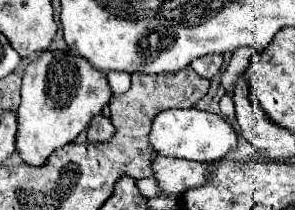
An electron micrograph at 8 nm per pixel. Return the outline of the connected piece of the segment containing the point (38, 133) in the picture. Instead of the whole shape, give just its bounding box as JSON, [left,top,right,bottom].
[16,52,112,166]

